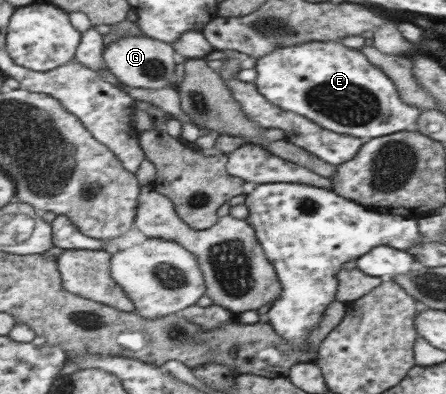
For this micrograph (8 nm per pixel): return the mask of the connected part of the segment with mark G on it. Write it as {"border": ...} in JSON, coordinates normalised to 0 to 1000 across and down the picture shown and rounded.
{"border":[[[336,91],[267,94],[251,114],[233,122],[231,147],[238,170],[269,211],[287,221],[323,226],[359,226],[381,216],[381,195],[390,188],[390,124],[381,109],[341,99]]]}

